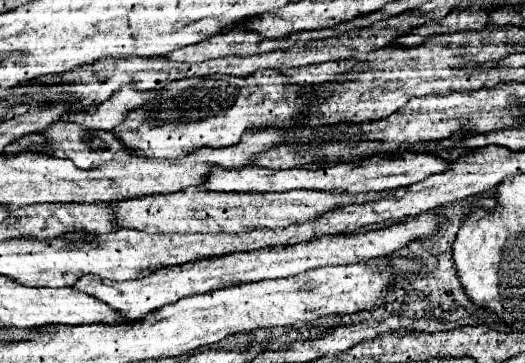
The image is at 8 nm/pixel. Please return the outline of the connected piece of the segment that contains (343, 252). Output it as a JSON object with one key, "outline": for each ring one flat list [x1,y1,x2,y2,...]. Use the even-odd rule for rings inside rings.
{"outline":[[423,213,417,217,409,217,403,223,361,233,361,235,337,235,337,237,319,237,317,241,309,241,303,245,287,247,287,249,265,249,265,251,253,251,253,253,241,253,241,255,227,255,221,259,203,259,199,263,187,263,187,265,177,265,177,267,163,267,159,271,153,271,151,275,135,281,105,281,99,279,97,275,83,275,79,277,71,287,79,289,115,309,121,319,127,321,137,321,145,317,151,311,161,309,163,305,175,303,183,297,189,295,199,295,207,291,215,291,219,287,231,287,235,283,251,283,251,281,261,281,261,279,277,279,277,277,291,277,299,275,307,269,317,269,325,265,349,265,349,263,359,263,363,259,373,259,373,257,383,257,389,255,401,247,405,247,411,239,423,237,423,235,433,235,439,231,439,221,435,219,433,213]]}

